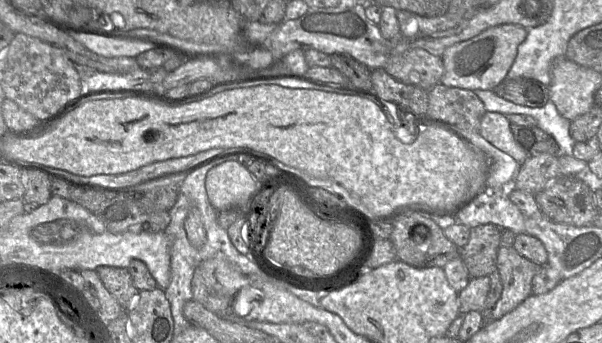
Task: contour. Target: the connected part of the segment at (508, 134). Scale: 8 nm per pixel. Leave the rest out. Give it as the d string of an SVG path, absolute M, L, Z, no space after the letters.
M487 111L481 120L479 133L521 165L527 160L529 154L515 141L510 124L509 119L504 114Z

